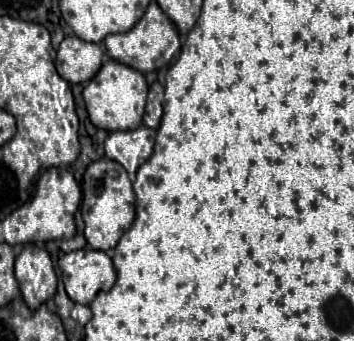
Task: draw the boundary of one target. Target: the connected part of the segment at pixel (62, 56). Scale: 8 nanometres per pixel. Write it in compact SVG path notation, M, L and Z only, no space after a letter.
M66 37L54 60L58 75L72 85L88 83L102 67L102 49L76 37Z

